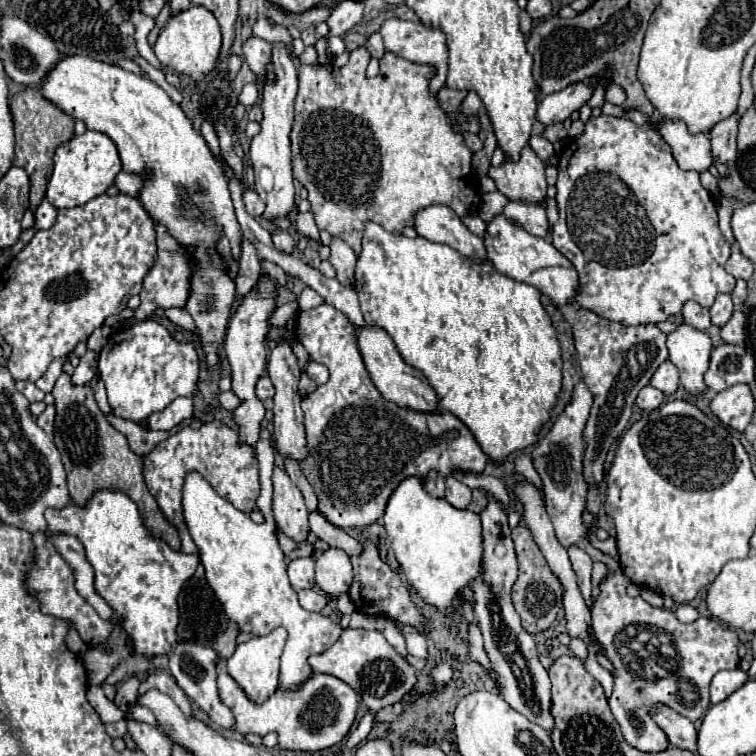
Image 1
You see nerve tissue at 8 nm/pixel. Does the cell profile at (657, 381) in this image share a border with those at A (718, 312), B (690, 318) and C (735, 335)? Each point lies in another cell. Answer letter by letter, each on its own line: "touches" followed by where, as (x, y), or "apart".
A: apart
B: apart
C: apart

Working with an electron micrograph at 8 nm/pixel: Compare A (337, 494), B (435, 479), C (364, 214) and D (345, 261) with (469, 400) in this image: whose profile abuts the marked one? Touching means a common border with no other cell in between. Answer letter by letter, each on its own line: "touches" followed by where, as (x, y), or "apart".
A: touches (469, 430)
B: apart
C: touches (379, 225)
D: touches (354, 268)

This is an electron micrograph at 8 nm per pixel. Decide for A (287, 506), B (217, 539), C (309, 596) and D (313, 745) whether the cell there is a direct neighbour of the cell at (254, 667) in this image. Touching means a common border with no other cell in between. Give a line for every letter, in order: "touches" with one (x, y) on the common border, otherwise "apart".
A: apart
B: touches (283, 648)
C: apart
D: touches (245, 691)

